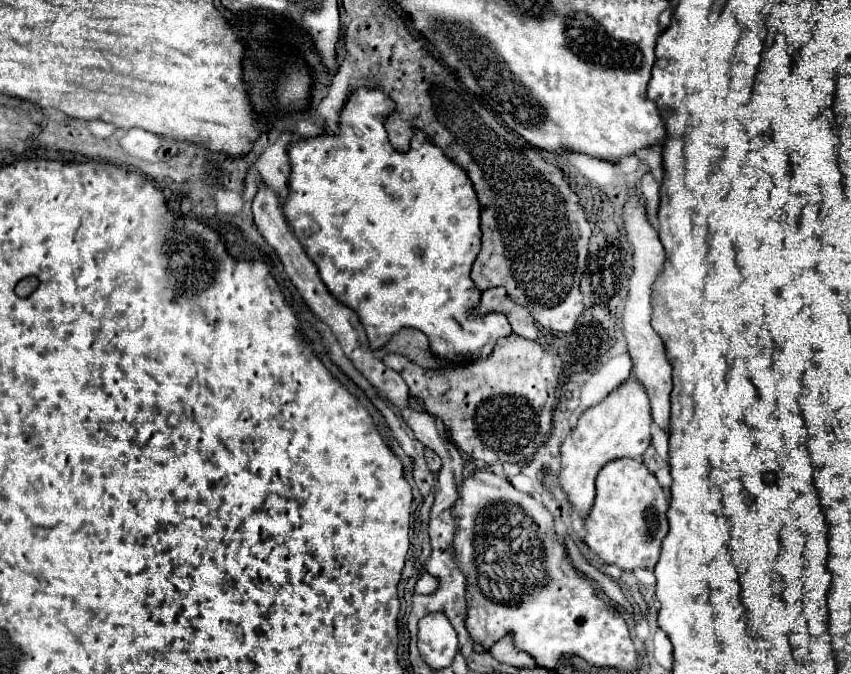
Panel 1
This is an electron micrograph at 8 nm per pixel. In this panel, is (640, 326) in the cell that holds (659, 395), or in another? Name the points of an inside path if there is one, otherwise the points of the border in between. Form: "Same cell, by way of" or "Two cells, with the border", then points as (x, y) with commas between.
Same cell, by way of (656, 379), (640, 340)

